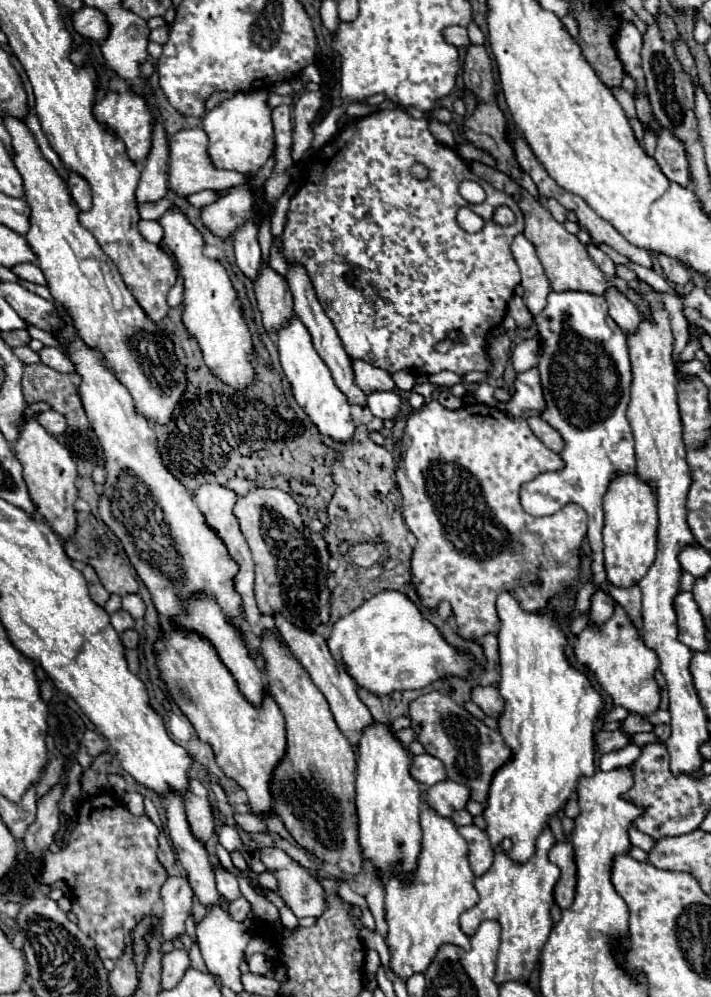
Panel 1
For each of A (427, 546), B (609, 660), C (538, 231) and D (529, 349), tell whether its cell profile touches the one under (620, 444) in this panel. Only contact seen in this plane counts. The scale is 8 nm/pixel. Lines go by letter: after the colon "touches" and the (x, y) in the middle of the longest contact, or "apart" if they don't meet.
A: touches (558, 509)
B: touches (609, 618)
C: touches (577, 290)
D: touches (541, 349)

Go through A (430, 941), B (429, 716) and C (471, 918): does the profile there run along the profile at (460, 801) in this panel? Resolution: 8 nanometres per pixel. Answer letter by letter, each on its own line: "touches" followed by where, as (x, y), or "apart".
A: touches (437, 813)
B: touches (461, 785)
C: apart

